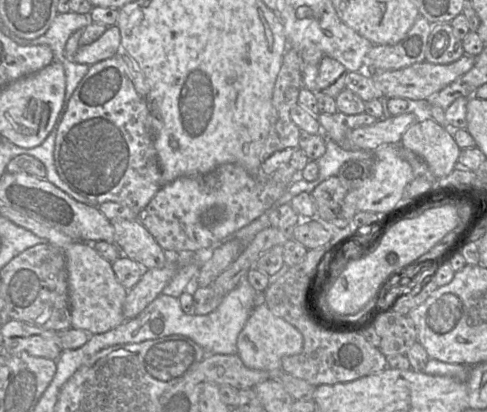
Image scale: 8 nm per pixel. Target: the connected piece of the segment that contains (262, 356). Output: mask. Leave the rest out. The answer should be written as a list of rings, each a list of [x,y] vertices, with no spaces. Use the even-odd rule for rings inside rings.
[[[266,303],[257,304],[252,310],[244,328],[237,339],[238,355],[251,369],[279,372],[282,359],[302,351],[303,335],[292,324],[275,315]]]

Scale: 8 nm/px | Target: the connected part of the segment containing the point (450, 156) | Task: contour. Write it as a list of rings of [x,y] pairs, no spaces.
[[[419,113],[419,118],[404,132],[400,146],[418,155],[436,179],[448,176],[458,166],[461,149],[449,123],[443,127],[429,116]]]

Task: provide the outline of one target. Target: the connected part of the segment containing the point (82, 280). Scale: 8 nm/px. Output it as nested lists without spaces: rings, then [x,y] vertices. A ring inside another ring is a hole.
[[[73,241],[62,248],[68,273],[71,328],[96,335],[105,333],[126,321],[123,305],[128,290],[117,280],[112,264],[91,243]]]

